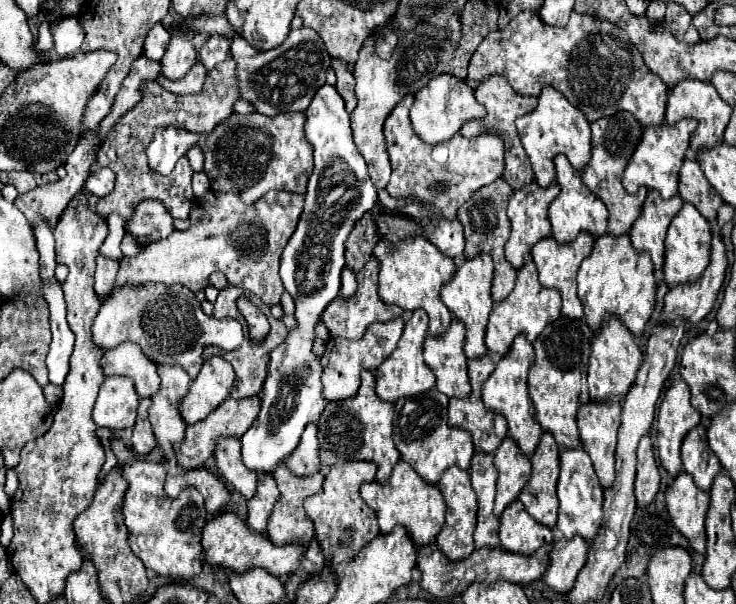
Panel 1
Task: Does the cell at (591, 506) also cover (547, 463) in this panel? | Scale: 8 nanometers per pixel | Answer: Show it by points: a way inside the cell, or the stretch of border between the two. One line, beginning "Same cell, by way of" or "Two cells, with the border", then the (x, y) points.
Two cells, with the border (555, 531), (556, 524), (558, 521), (558, 497), (556, 494), (556, 486), (560, 471), (560, 464), (558, 464), (560, 448)

